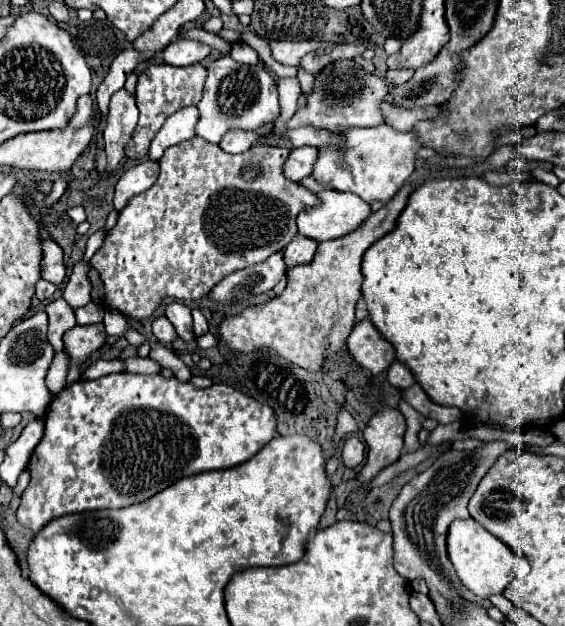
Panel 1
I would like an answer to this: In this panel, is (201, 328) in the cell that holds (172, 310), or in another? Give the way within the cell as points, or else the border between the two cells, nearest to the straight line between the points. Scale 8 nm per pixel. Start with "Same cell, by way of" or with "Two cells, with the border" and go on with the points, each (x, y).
Two cells, with the border (192, 310), (194, 332), (196, 337)

